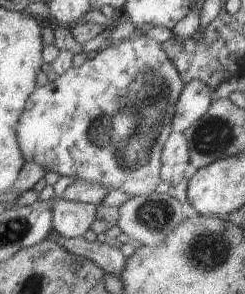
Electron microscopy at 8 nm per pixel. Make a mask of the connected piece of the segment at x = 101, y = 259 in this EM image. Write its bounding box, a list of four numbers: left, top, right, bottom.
[52,233,126,278]

